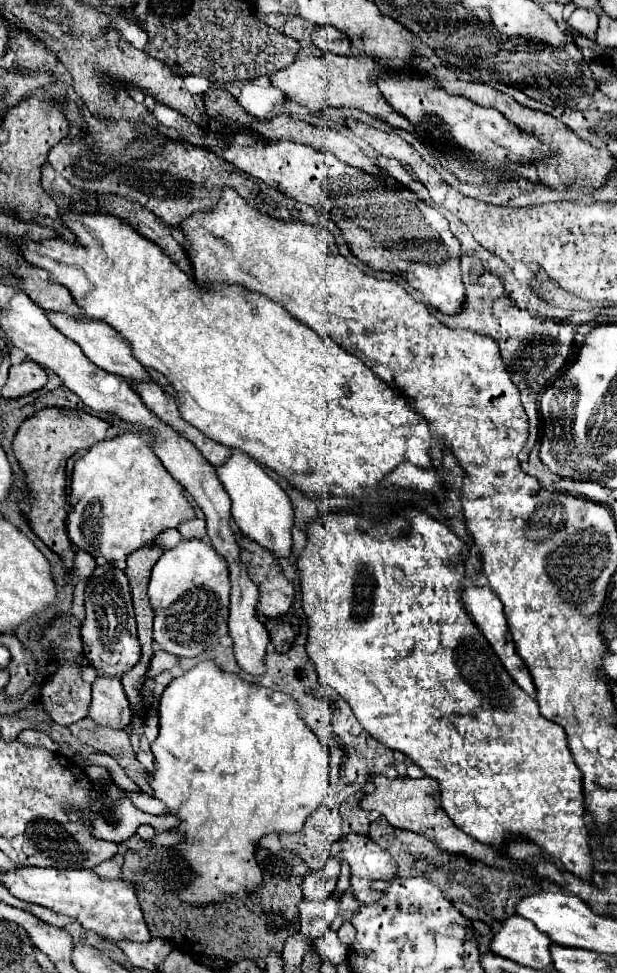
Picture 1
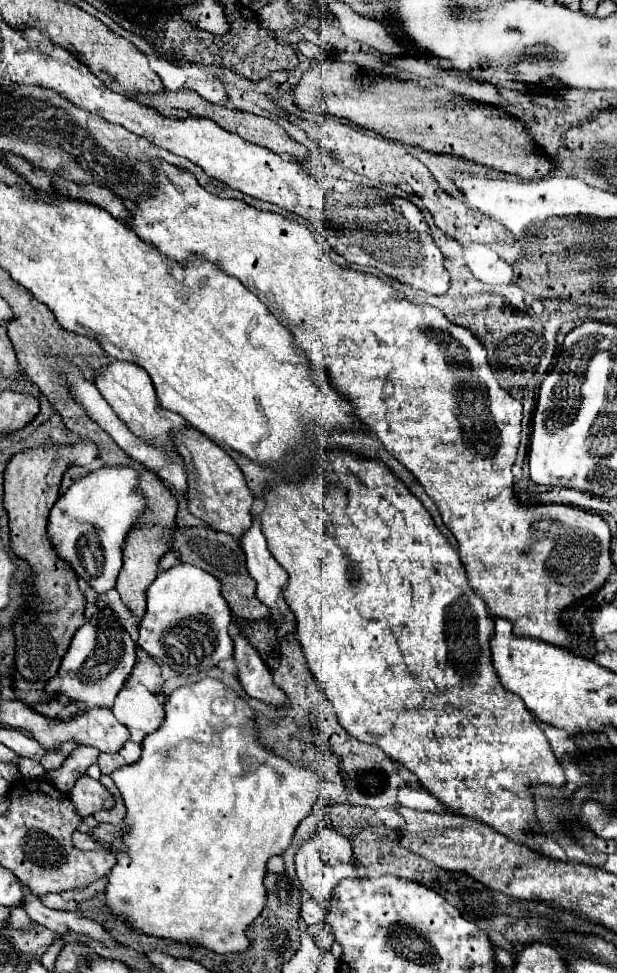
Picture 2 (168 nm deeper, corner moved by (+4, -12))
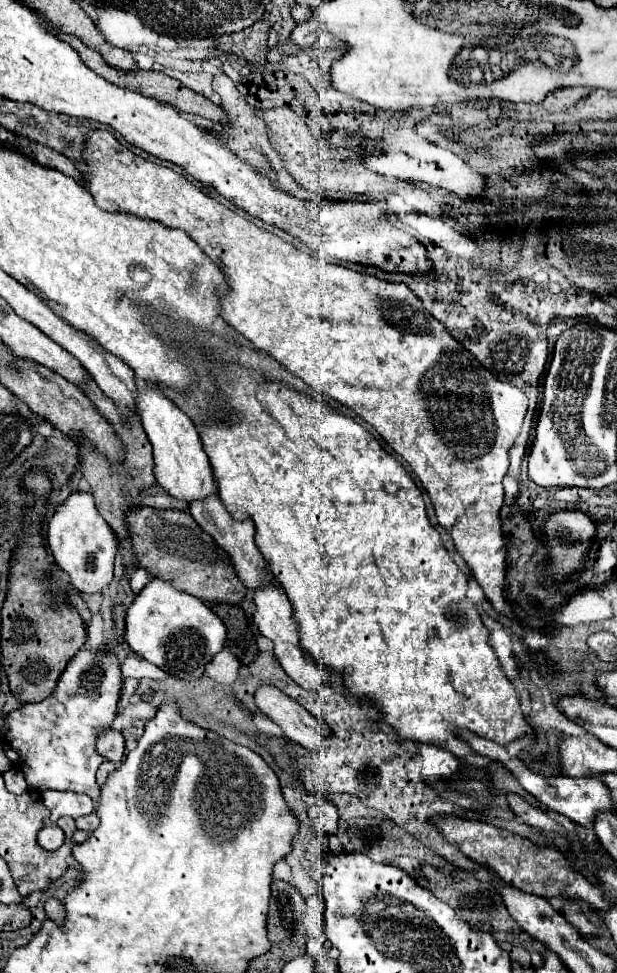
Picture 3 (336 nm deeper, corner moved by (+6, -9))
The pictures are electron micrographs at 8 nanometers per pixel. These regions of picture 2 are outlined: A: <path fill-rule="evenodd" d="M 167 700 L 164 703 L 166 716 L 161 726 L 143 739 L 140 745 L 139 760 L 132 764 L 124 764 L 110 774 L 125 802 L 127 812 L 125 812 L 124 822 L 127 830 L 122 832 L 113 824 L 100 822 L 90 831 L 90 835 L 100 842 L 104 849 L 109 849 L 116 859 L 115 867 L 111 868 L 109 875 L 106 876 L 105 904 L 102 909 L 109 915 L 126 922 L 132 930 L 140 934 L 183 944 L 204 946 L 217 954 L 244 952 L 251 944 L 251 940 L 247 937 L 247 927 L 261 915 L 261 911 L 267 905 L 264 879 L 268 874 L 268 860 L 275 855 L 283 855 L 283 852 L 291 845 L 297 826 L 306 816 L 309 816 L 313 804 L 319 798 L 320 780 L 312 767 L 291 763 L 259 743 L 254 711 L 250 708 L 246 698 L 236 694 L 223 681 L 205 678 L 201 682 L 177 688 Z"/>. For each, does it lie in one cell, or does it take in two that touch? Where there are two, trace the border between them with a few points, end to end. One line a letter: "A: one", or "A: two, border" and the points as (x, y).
A: one

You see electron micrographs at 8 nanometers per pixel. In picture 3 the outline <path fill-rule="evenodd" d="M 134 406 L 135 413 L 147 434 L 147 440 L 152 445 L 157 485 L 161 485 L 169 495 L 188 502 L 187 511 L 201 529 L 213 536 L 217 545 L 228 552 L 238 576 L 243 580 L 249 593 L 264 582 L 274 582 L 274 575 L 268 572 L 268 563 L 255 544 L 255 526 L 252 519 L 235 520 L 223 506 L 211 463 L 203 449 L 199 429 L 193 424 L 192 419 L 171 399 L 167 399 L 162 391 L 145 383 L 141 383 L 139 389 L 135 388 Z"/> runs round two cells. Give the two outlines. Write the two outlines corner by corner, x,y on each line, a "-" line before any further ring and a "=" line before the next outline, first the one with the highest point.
141,383
139,389
135,388
134,406
136,406
135,413
147,434
147,440
152,445
157,485
161,485
169,495
186,502
218,492
211,463
203,449
199,429
193,424
192,419
171,399
167,399
162,391
145,383
=
212,492
201,499
190,500
187,511
190,512
201,529
213,536
213,540
216,540
217,545
228,552
238,576
243,580
249,593
252,593
254,589
257,589
264,582
275,581
274,575
268,572
268,563
265,562
263,554
260,553
257,544
255,544
255,526
252,519
235,520
233,515
223,506
218,492

